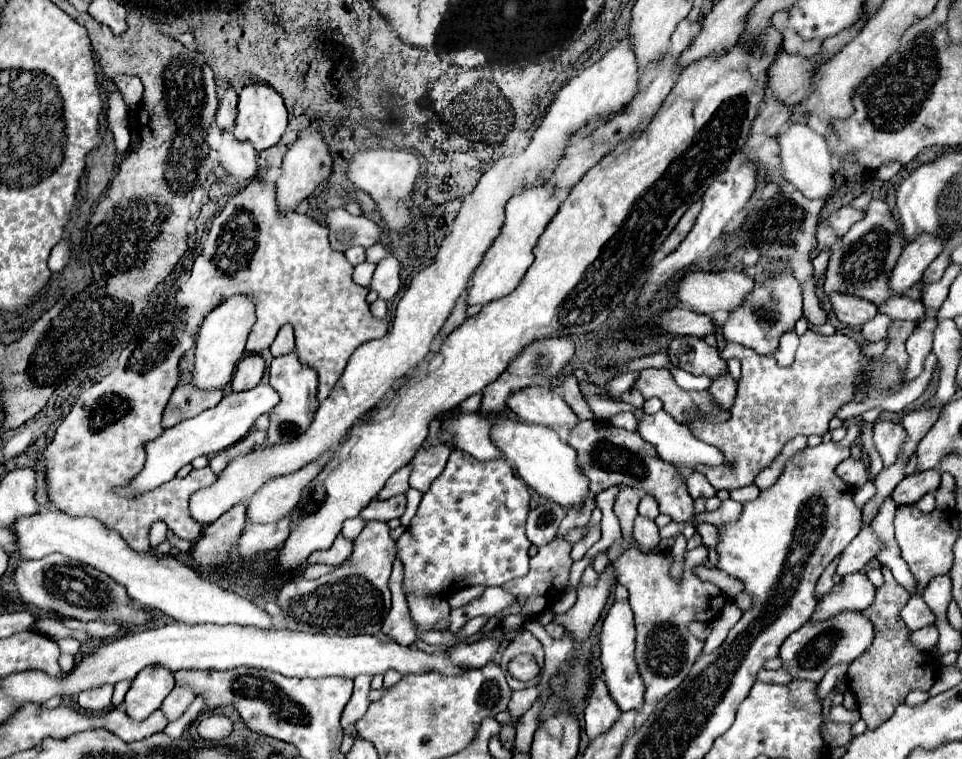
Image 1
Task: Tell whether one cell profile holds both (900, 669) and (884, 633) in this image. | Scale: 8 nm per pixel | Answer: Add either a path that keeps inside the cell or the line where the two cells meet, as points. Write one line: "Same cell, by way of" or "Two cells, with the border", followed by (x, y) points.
Same cell, by way of (894, 670), (887, 665)

